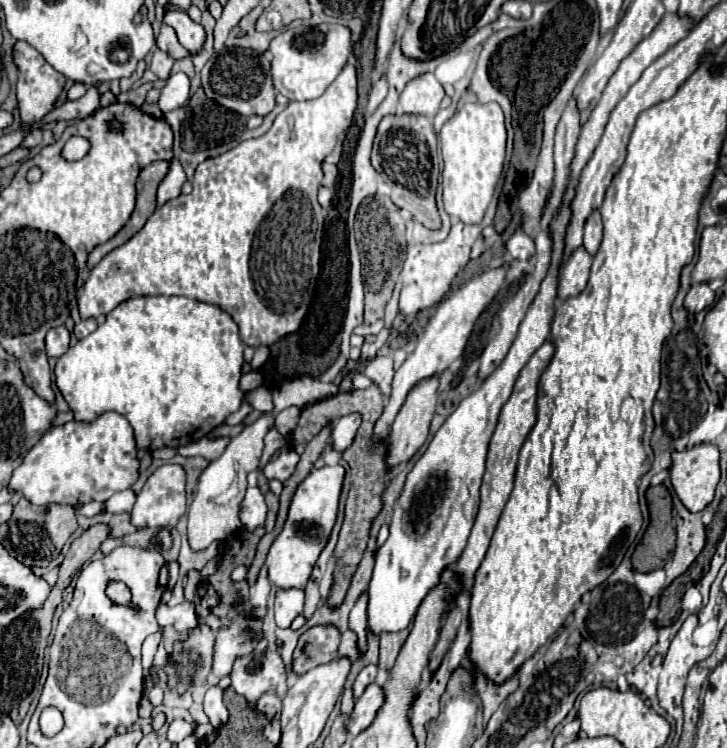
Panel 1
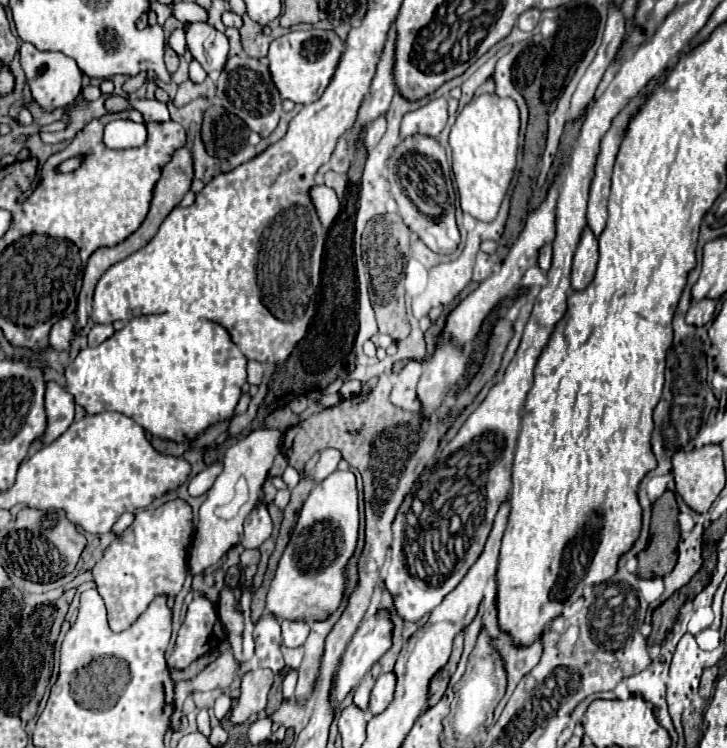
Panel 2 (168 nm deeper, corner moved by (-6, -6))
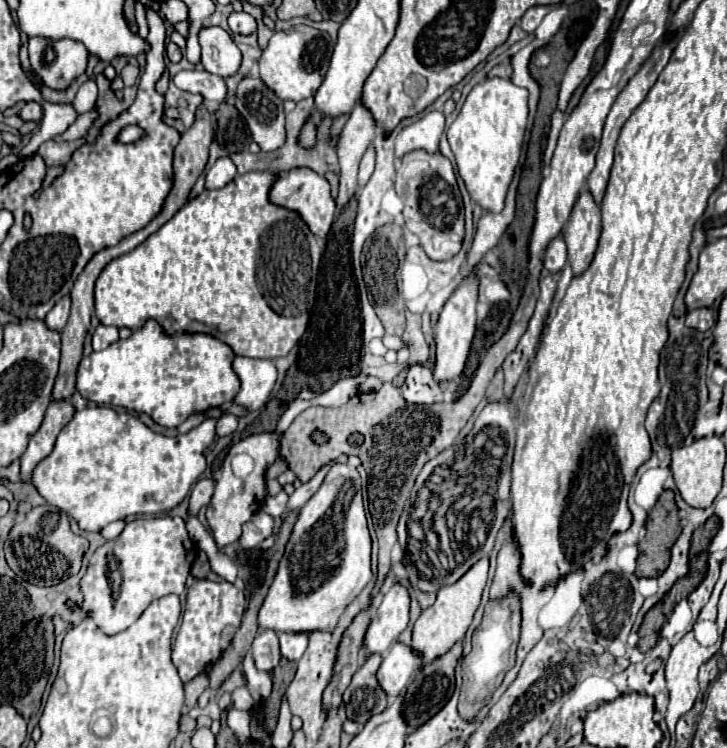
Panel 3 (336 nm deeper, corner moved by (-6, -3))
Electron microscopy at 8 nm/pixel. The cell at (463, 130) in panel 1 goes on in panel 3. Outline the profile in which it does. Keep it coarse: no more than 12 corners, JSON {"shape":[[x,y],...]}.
{"shape":[[472,88],[448,142],[472,200],[500,212],[520,160],[528,90]]}

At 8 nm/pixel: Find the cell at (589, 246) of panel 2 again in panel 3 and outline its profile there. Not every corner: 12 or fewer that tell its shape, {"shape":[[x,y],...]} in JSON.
{"shape":[[586,190],[564,228],[568,264],[576,276],[592,262],[600,206]]}

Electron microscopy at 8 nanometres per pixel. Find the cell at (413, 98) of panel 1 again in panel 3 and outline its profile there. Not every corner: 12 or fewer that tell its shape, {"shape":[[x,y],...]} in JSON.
{"shape":[[428,112],[396,136],[396,156],[434,154],[444,114]]}

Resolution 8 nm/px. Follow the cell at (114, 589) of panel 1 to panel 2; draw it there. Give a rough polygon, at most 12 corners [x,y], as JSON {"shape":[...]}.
{"shape":[[192,507],[138,511],[94,565],[112,631],[186,577]]}

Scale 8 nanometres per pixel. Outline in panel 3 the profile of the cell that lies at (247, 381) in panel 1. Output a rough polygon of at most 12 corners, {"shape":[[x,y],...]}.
{"shape":[[224,414],[218,420],[216,434],[228,436],[236,430],[238,418]]}

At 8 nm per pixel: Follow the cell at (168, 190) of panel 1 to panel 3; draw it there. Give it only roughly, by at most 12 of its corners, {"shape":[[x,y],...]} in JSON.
{"shape":[[218,158],[206,174],[206,188],[222,188],[238,170],[230,158]]}

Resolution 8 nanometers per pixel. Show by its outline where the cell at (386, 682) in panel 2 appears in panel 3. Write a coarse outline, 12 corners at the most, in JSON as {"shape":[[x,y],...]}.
{"shape":[[396,640],[378,668],[380,686],[398,696],[422,654]]}

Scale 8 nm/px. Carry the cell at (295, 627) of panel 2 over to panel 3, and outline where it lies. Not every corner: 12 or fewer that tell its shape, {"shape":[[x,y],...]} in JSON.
{"shape":[[278,634],[282,658],[300,660],[308,634]]}

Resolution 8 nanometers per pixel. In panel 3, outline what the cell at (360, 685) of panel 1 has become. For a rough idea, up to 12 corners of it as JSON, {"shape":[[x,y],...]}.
{"shape":[[380,654],[354,674],[346,688],[346,714],[366,724],[386,710],[386,694],[376,680]]}

